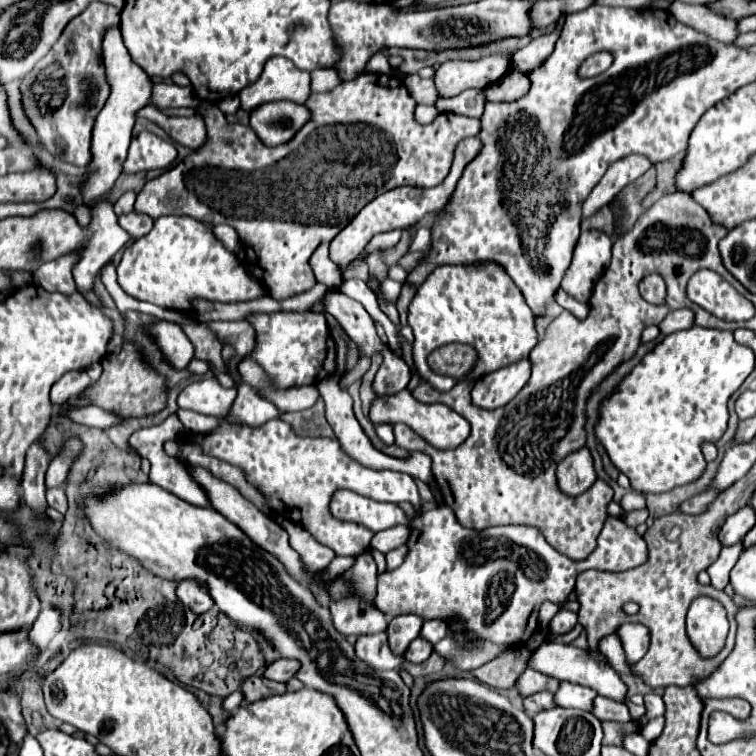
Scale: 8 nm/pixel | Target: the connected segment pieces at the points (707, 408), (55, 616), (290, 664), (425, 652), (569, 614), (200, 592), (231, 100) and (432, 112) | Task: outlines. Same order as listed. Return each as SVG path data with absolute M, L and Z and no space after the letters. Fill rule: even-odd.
M690 327L686 331L676 331L672 335L666 335L656 347L654 351L646 353L644 359L634 367L634 371L622 381L620 389L616 391L616 395L612 395L608 401L602 403L602 409L600 409L600 421L596 425L596 435L598 435L598 441L606 447L612 463L630 479L632 483L632 489L640 493L664 493L664 491L672 491L674 487L680 487L680 485L688 485L692 481L696 481L704 469L706 469L706 459L702 455L702 443L716 443L724 431L726 431L726 423L728 423L728 399L730 395L744 383L744 379L752 373L754 369L754 353L748 349L748 347L742 347L742 345L736 345L734 341L734 335L730 331L718 331L718 329L704 329L704 327Z
M44 605L38 619L34 621L32 625L32 631L30 631L30 639L46 649L50 639L60 631L60 611L54 607L54 605Z
M276 659L276 661L272 661L272 663L266 667L264 675L266 675L268 679L272 679L272 681L288 683L288 681L298 673L298 669L300 669L300 665L298 665L298 661L294 661L294 659Z
M418 637L408 645L404 659L410 661L410 663L424 663L430 657L430 653L432 653L432 645L426 639Z
M560 611L556 613L556 617L550 621L550 633L552 635L562 635L568 633L574 625L578 623L578 615L574 611Z
M182 581L178 585L178 597L194 613L204 613L214 605L210 593L206 593L206 585L198 585L198 581Z
M238 95L225 98L224 101L220 101L218 107L222 109L222 112L225 115L235 114L240 109L240 100Z
M418 105L416 107L416 119L420 123L430 123L430 121L434 121L434 117L438 117L436 107L428 107L428 105Z

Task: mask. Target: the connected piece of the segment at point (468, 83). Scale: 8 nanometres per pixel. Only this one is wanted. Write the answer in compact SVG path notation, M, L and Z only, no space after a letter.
M488 57L482 61L448 61L436 69L434 85L438 97L456 97L466 89L484 89L506 75L510 61L504 57Z

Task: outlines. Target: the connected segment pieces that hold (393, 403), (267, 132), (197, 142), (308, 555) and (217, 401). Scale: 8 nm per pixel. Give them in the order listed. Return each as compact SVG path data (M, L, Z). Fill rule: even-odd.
M404 389L402 393L396 393L394 397L376 397L370 405L370 421L378 423L406 423L408 427L412 427L418 435L422 435L430 445L438 447L438 449L454 449L458 447L468 435L470 435L470 425L468 421L454 413L452 409L448 409L446 405L424 405L416 399L412 399L412 394L408 389Z
M272 101L250 113L250 127L258 133L264 145L282 145L290 141L310 119L304 105L292 101Z
M148 105L140 111L140 115L148 115L150 121L156 121L176 143L188 149L198 149L206 141L206 125L200 113L194 117L168 117L154 105Z
M282 519L282 527L288 533L290 547L300 555L302 567L308 573L316 573L316 571L324 569L336 557L334 551L330 551L328 547L318 543L306 529L302 529L302 525L298 525L290 519Z
M214 377L190 383L178 397L180 409L190 409L202 415L224 417L236 397L236 389L224 389Z

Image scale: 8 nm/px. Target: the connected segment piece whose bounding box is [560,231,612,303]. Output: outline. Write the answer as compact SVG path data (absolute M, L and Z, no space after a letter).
M584 231L576 243L572 265L560 287L580 303L588 303L594 283L610 263L612 239L600 231Z

